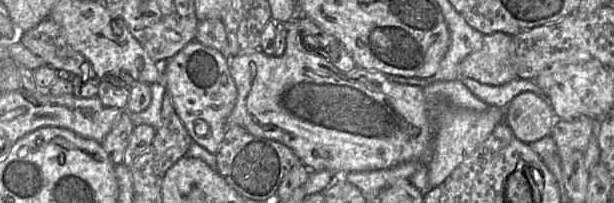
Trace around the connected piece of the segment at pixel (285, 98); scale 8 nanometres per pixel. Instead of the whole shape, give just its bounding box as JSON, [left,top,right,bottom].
[227,25,430,174]

